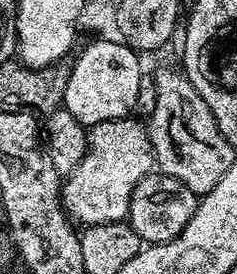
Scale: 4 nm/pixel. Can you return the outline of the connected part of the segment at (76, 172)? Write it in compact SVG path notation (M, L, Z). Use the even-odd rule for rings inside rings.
M135 117L114 119L90 128L87 152L61 183L63 210L76 224L92 227L98 223L118 223L128 218L133 189L137 189L139 182L152 174L155 167L155 157L151 154L151 138L147 136L146 126L142 122L139 124L138 121L140 122Z

